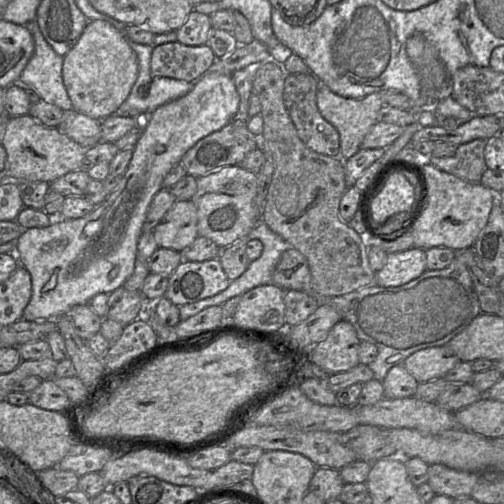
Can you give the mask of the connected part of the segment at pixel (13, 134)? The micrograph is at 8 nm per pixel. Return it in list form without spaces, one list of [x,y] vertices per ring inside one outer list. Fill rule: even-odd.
[[[29,114],[10,117],[1,144],[6,151],[5,179],[51,183],[75,170],[88,168],[87,148],[70,139],[58,128],[48,127]]]

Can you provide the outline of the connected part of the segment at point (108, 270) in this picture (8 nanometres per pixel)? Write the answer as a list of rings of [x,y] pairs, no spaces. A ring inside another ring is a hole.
[[[207,71],[201,77],[199,77],[194,83],[192,89],[183,97],[168,102],[148,116],[142,118],[143,133],[136,143],[133,151],[133,156],[130,163],[123,175],[117,188],[107,198],[96,205],[94,211],[82,218],[77,219],[65,219],[55,218],[54,222],[47,227],[36,227],[23,229],[21,235],[16,240],[16,249],[19,254],[19,265],[25,267],[31,275],[32,281],[32,297],[24,309],[22,319],[28,321],[41,321],[47,319],[56,319],[60,316],[67,315],[77,305],[89,304],[90,300],[99,293],[112,293],[117,288],[124,285],[125,281],[131,276],[134,271],[135,263],[137,260],[137,245],[138,240],[143,232],[143,224],[145,222],[147,212],[154,195],[163,187],[163,180],[173,166],[180,162],[183,155],[201,138],[209,135],[210,133],[221,129],[228,124],[235,116],[239,107],[240,97],[234,84],[232,75],[228,73],[218,73],[215,71]]]

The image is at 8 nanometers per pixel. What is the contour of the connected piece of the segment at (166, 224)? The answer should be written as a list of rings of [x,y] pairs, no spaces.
[[[176,200],[153,228],[158,247],[182,252],[198,237],[198,216],[191,200]]]

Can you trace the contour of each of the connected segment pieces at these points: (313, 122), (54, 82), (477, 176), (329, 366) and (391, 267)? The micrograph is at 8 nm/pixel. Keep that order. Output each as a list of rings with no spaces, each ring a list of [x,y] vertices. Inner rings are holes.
[[[311,72],[289,73],[285,79],[283,99],[296,127],[299,138],[313,151],[332,157],[340,157],[340,136],[337,129],[320,113],[317,106],[319,80]]]
[[[37,22],[25,27],[31,33],[35,48],[19,81],[33,86],[42,100],[64,110],[74,110],[62,78],[63,56],[58,55],[44,39]]]
[[[479,138],[460,144],[453,156],[432,156],[430,164],[467,182],[480,183],[487,169],[484,159],[486,140]]]
[[[345,319],[336,323],[328,335],[306,351],[306,358],[327,374],[350,370],[359,362],[359,339],[353,325]]]
[[[422,248],[389,253],[383,268],[376,272],[375,283],[382,287],[404,285],[427,270],[426,261],[426,250]]]

